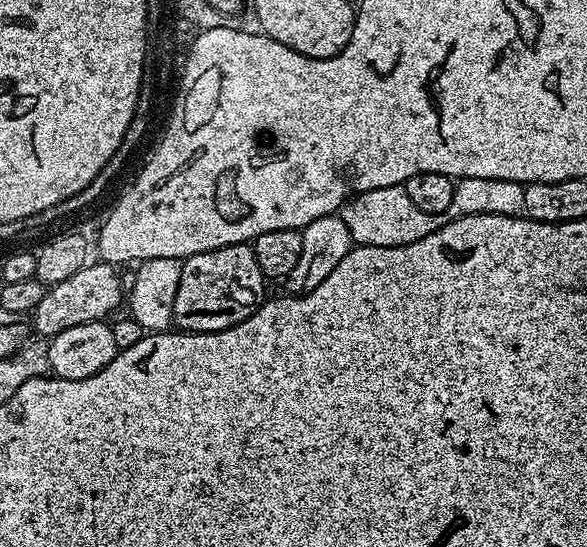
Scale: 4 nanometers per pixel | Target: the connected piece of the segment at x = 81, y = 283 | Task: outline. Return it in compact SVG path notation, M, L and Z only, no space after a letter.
M92 261L78 269L78 273L66 277L66 281L58 281L58 285L45 290L42 301L38 301L38 305L30 312L31 330L37 336L51 337L62 333L62 329L74 329L74 325L107 320L107 315L120 303L120 279L116 271L113 264Z

